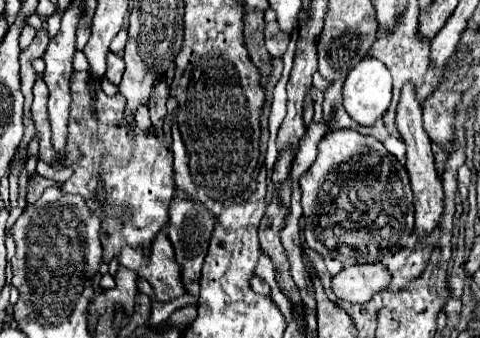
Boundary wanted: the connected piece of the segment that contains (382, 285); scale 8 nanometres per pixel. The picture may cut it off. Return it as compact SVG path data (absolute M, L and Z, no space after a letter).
M381 263L353 265L353 267L345 267L339 275L333 277L333 291L339 299L365 303L375 293L385 291L391 279L393 275Z

